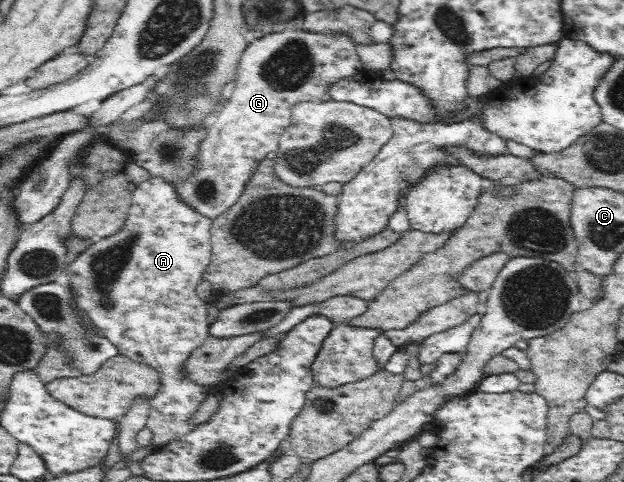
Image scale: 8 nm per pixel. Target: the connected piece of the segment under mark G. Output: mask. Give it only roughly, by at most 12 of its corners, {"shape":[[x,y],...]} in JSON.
{"shape":[[285,30],[242,52],[176,196],[213,220],[290,107],[362,72],[350,34]]}

